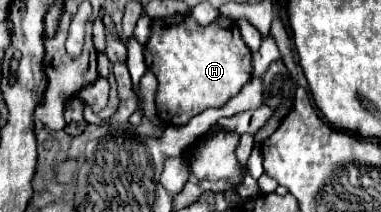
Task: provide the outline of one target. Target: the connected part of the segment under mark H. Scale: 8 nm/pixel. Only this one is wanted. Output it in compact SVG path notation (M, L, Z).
M175 16L153 20L153 34L145 46L145 64L151 70L151 62L153 62L153 74L157 76L159 82L157 96L155 96L159 118L167 126L183 126L189 122L189 118L201 114L209 106L213 108L225 106L251 80L251 70L253 70L251 60L253 54L243 42L237 22L227 16L219 16L215 22L207 26L199 26L189 16L181 18L179 22L175 22Z

